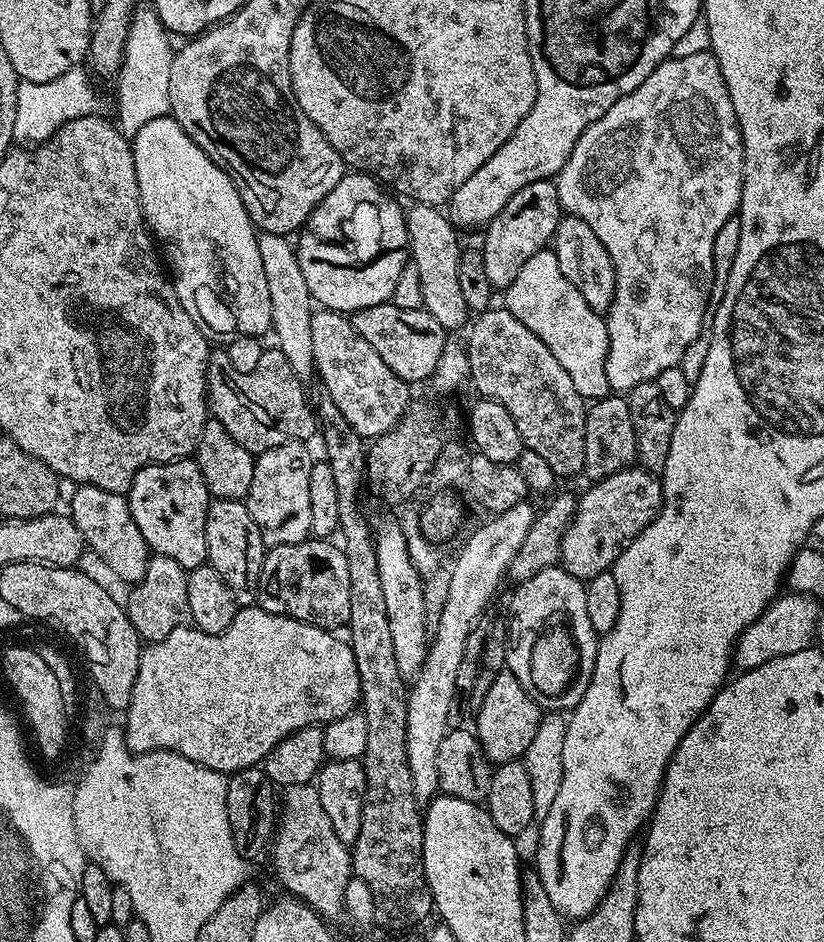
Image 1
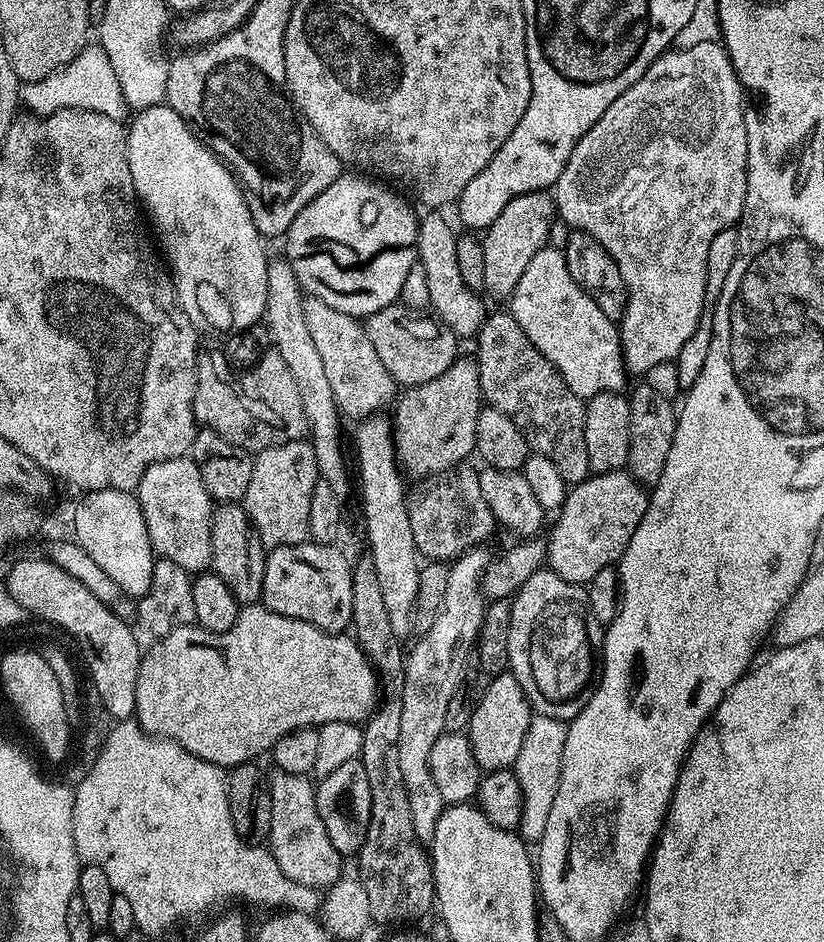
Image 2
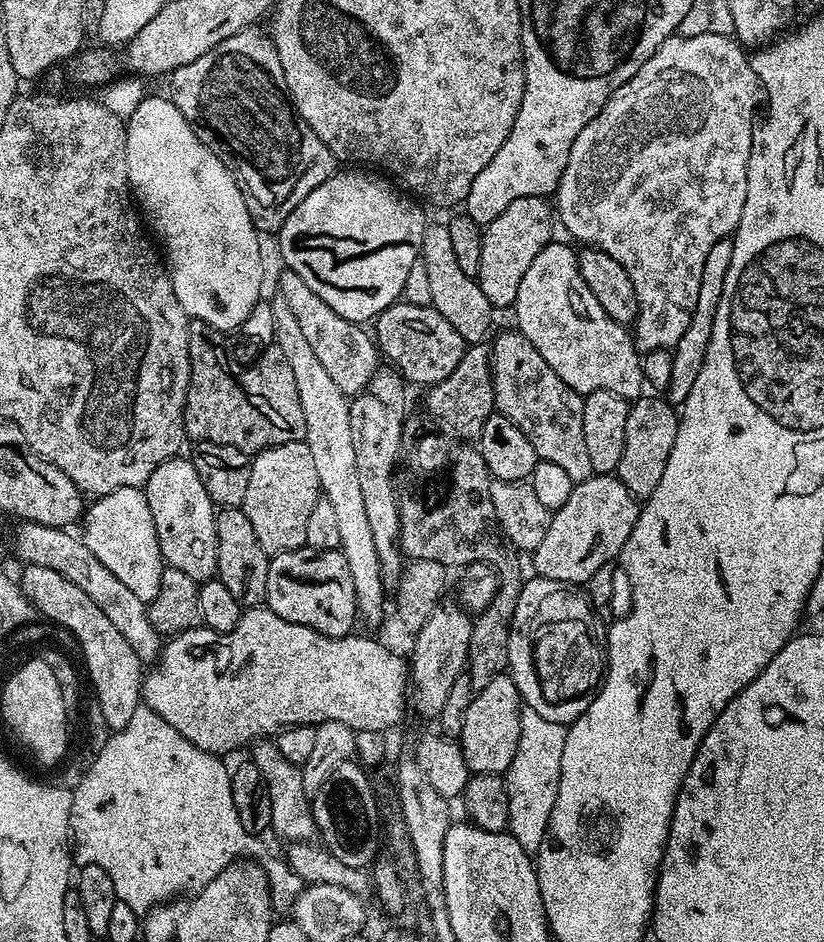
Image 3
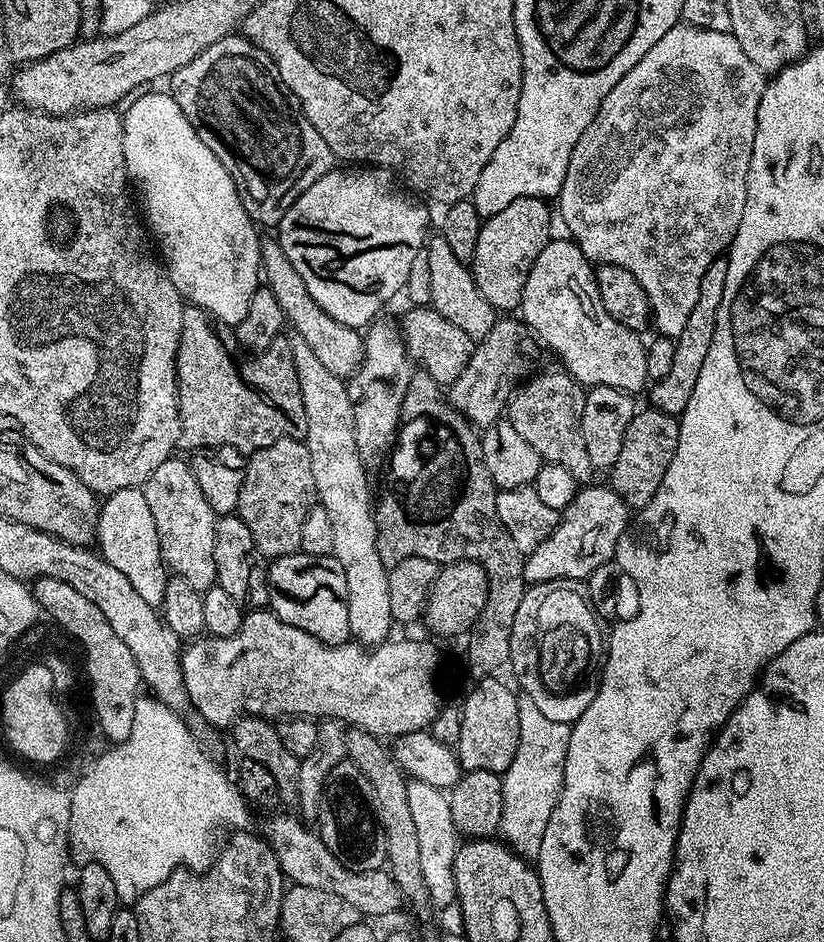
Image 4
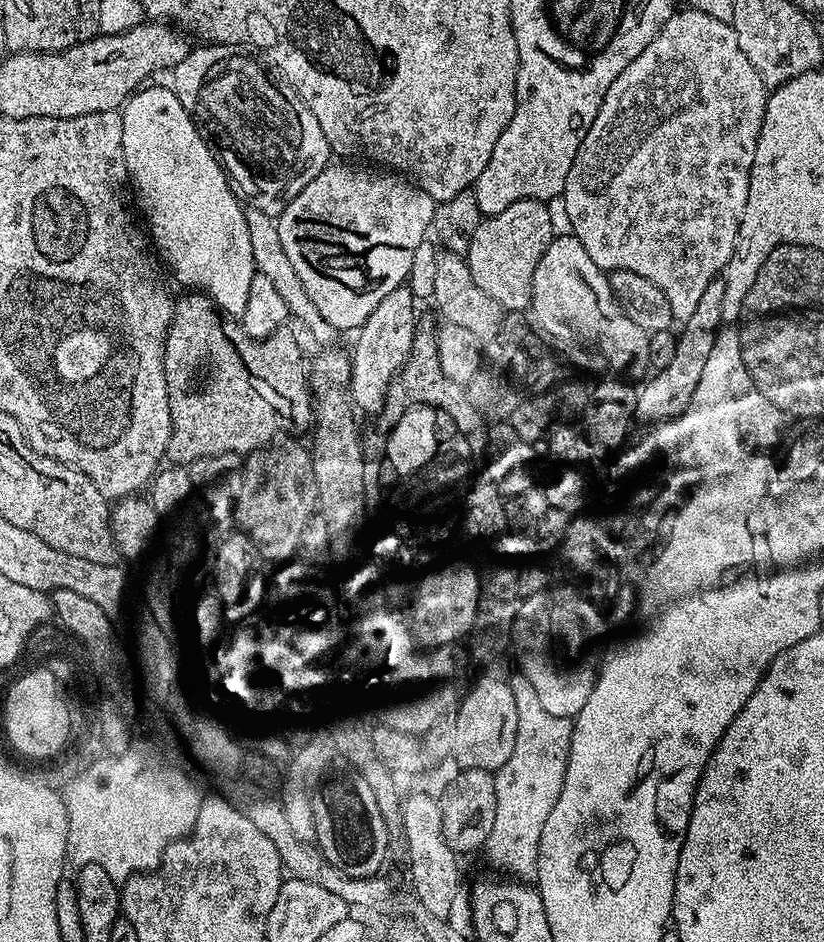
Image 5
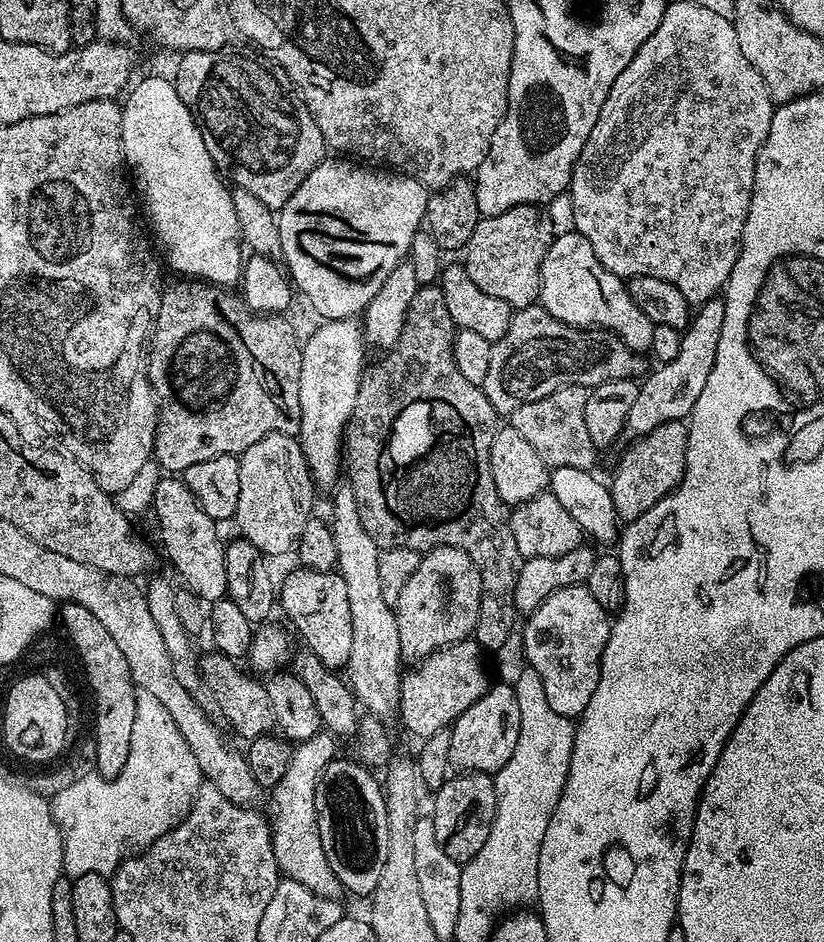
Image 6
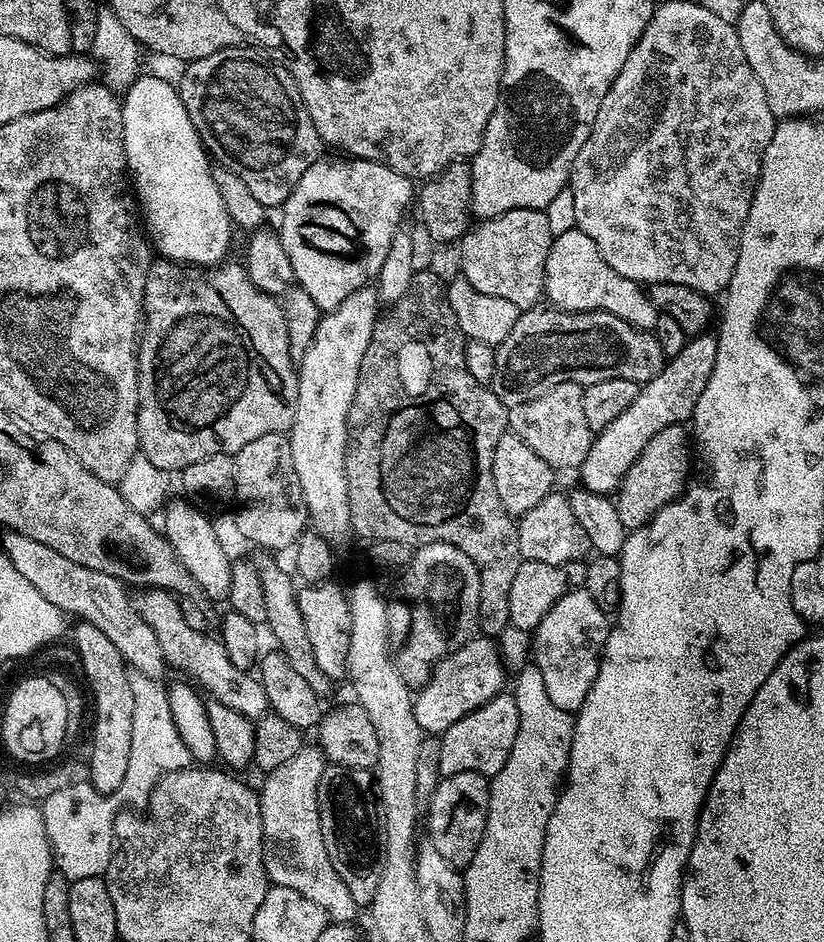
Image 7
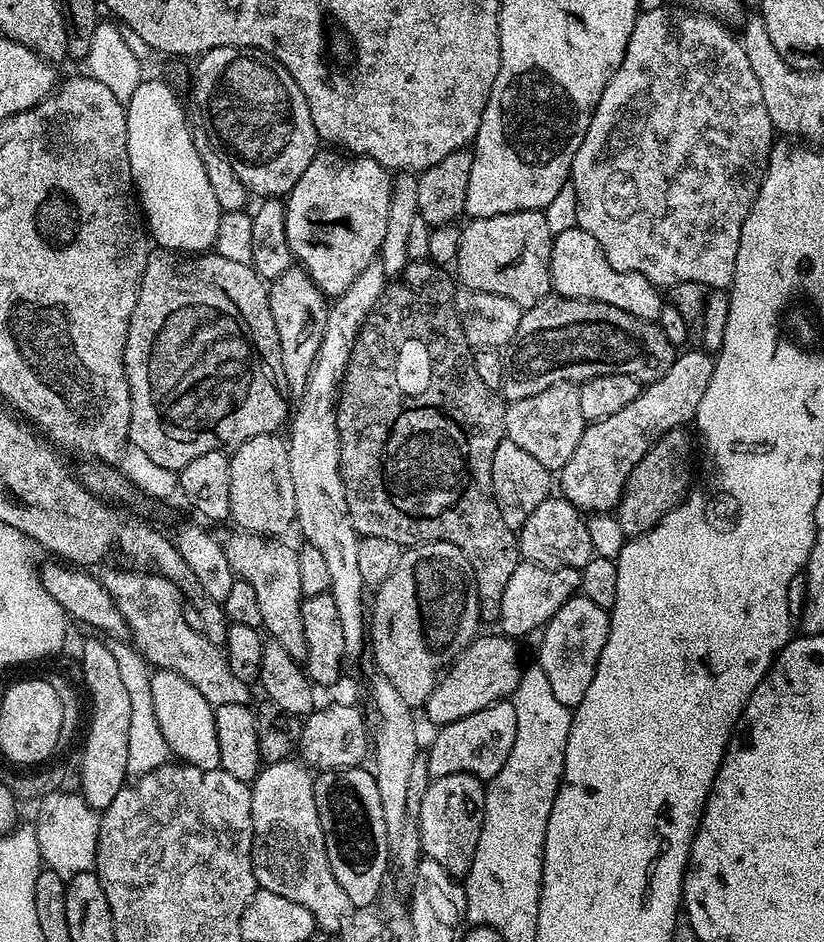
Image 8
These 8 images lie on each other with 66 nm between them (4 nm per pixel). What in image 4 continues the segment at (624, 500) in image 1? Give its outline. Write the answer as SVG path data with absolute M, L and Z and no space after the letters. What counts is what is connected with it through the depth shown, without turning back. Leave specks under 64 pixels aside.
M595 484L577 491L576 497L560 512L560 521L558 526L554 526L550 538L525 555L525 578L529 585L545 584L551 580L584 582L603 564L613 563L618 542L622 534L628 531L630 509L612 487L604 485L603 488Z

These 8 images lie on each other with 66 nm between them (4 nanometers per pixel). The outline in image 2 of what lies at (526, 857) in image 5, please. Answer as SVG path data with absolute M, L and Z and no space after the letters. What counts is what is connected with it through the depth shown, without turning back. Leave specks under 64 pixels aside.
M539 714L533 715L526 738L522 741L522 750L514 771L522 794L522 814L520 815L519 835L528 842L539 842L546 834L546 818L550 818L550 806L554 806L554 794L558 794L558 782L562 770L562 750L566 746L568 724L558 718Z

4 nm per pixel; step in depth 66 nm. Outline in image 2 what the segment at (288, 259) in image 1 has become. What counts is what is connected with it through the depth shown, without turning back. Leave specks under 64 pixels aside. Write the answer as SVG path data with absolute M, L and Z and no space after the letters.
M287 258L269 259L266 270L266 310L264 311L263 325L268 330L271 347L286 361L286 366L290 366L290 375L294 377L294 382L298 386L298 394L302 394L302 410L306 410L308 419L308 431L310 433L310 443L316 455L316 465L320 471L320 479L326 481L330 490L341 498L347 497L348 492L348 472L350 476L350 464L344 461L344 448L340 445L340 420L342 413L336 407L334 390L330 390L330 382L326 378L326 369L322 366L322 361L318 355L318 350L314 347L314 342L306 326L306 314L302 314L305 293L300 287L298 278L290 266Z

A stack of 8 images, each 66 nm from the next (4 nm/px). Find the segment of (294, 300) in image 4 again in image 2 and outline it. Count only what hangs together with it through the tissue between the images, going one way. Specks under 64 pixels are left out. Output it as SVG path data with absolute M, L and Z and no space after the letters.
M309 295L304 297L302 314L306 314L306 326L326 369L330 390L334 390L336 407L345 417L353 416L353 421L359 422L366 416L377 415L397 399L396 379L386 366L382 366L382 358L378 358L370 338L366 338L363 323L357 317L342 314L342 310L326 306L322 298Z

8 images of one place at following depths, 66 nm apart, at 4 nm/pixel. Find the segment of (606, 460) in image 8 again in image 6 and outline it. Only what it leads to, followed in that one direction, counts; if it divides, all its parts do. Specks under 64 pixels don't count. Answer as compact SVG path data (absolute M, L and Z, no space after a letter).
M723 295L715 296L699 305L692 313L692 320L688 327L682 332L682 346L678 350L678 355L674 362L661 364L655 370L647 373L646 379L640 384L638 399L634 401L634 407L630 409L627 431L633 432L633 437L639 438L648 435L658 426L666 422L675 420L687 421L694 410L694 402L698 402L698 397L702 395L702 389L706 386L706 378L710 378L710 370L714 368L714 354L718 354L718 334L722 330L722 322L726 318L726 306Z

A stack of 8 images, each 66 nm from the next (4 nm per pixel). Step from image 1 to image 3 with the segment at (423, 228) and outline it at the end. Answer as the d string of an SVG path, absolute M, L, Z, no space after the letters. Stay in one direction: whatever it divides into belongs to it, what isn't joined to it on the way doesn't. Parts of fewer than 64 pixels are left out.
M447 223L432 224L429 228L427 225L423 229L420 237L420 259L426 262L426 271L430 282L430 298L432 299L431 307L436 308L438 314L442 314L442 318L446 318L446 322L450 322L450 326L454 326L454 330L458 330L458 334L462 334L465 345L471 346L487 341L493 331L492 315L494 315L494 309L490 302L486 302L486 294L482 294L482 290L476 285L475 279L467 276L462 270L462 266L458 266L453 246L450 243L450 230Z

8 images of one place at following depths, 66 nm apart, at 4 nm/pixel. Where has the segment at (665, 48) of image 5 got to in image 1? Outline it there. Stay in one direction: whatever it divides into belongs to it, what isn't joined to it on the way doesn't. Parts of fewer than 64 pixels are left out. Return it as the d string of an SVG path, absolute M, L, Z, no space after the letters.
M711 51L702 54L689 54L681 60L669 58L664 60L630 94L618 98L602 118L595 120L586 131L580 135L566 166L554 183L558 190L561 209L567 215L582 218L594 234L598 234L598 242L606 246L606 254L610 254L610 262L614 262L616 271L616 297L608 307L606 319L608 322L608 353L606 354L606 382L609 389L616 394L627 394L634 386L642 382L655 382L662 370L677 367L686 354L686 346L698 338L702 330L702 314L706 314L706 306L710 302L710 286L714 286L714 238L718 230L727 220L733 219L739 213L742 198L742 182L744 181L744 139L738 126L738 118L734 114L734 102L730 102L728 88L722 78L720 63Z

